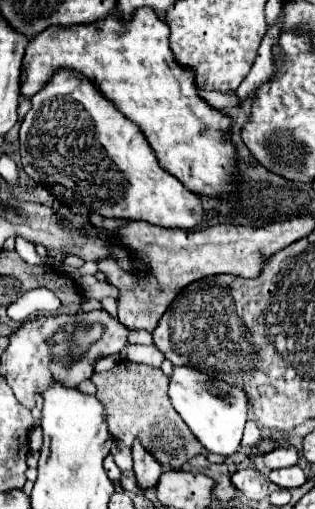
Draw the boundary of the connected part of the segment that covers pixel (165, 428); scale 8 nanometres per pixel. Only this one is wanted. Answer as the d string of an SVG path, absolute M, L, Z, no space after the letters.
M123 359L113 369L105 373L95 373L91 381L97 387L95 395L99 397L99 401L103 401L107 409L107 425L109 425L111 437L123 441L127 447L131 447L133 439L139 437L143 447L149 453L153 453L153 457L165 469L181 467L193 455L203 451L203 447L199 445L191 429L173 409L171 399L167 395L169 377L165 377L161 369L141 365L141 363L131 363Z

